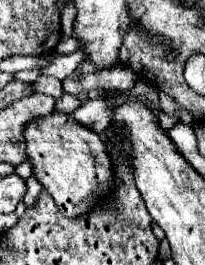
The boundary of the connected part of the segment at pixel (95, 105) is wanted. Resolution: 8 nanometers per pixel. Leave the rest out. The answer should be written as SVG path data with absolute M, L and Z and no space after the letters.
M90 99L82 107L78 107L72 113L72 117L80 125L96 131L98 135L104 135L104 129L108 127L108 121L110 121L110 111L108 109L110 109L110 105L104 103L104 99Z

